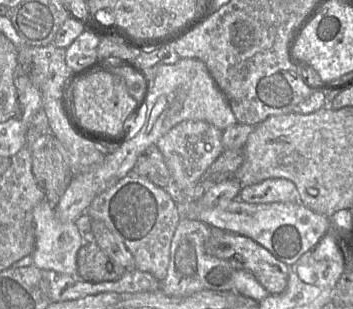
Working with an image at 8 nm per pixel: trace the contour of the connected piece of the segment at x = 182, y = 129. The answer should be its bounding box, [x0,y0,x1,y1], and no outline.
[156,121,223,190]

